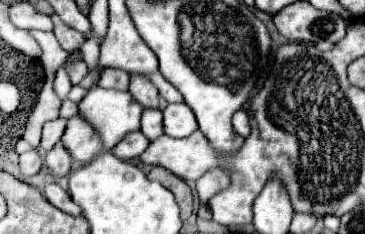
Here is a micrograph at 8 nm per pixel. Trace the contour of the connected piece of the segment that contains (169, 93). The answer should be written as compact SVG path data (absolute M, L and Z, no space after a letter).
M159 70L153 72L153 74L149 74L149 80L157 86L161 98L163 98L165 102L183 102L183 96L179 94L179 90L173 88L173 86L163 78L163 74L161 74Z

